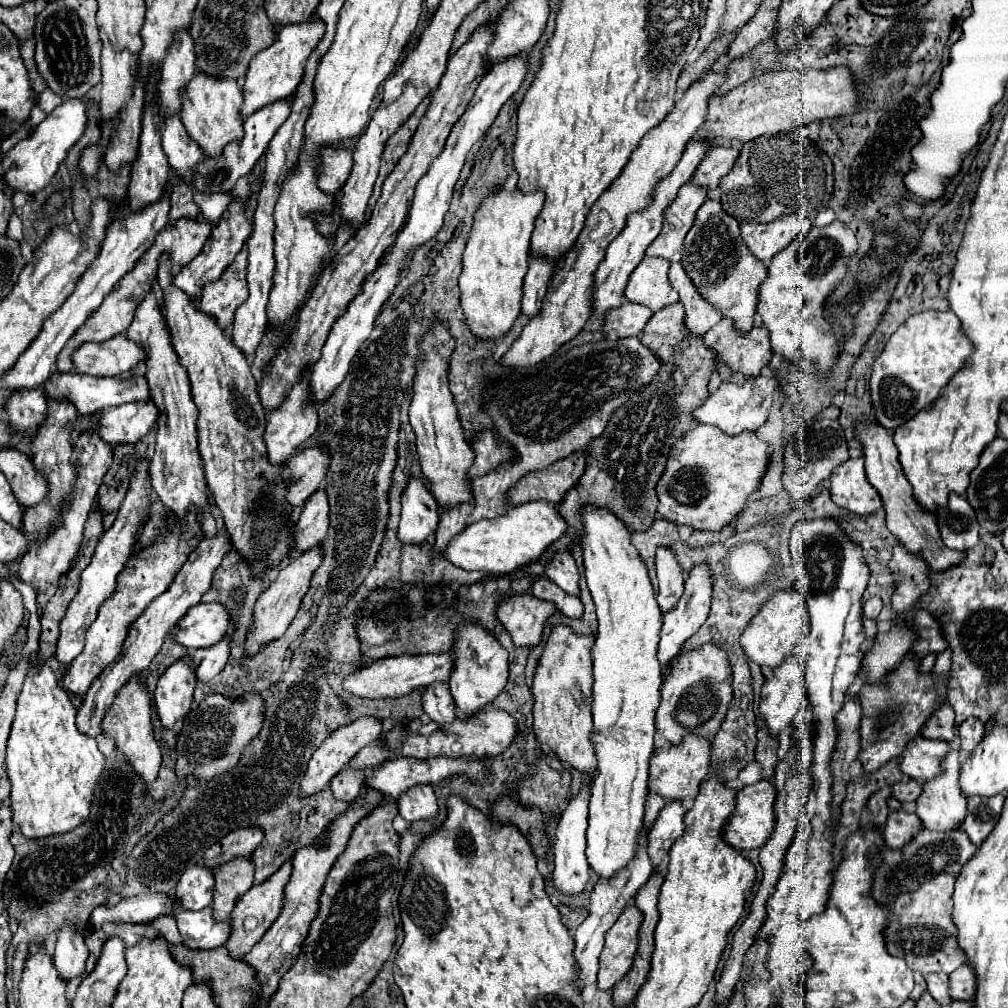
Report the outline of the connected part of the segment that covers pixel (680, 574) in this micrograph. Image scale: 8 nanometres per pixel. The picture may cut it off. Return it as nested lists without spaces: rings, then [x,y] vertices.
[[[660,546],[656,550],[658,570],[658,604],[662,612],[668,612],[684,592],[684,568],[680,566],[674,548]]]

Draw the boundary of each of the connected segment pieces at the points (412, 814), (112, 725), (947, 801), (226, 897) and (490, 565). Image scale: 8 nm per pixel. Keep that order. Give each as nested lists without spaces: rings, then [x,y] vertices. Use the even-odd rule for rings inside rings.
[[[418,786],[398,798],[398,808],[406,822],[432,820],[438,814],[438,798],[432,786]]]
[[[140,674],[130,676],[130,680],[116,692],[114,704],[110,706],[106,718],[102,720],[102,734],[110,736],[116,744],[116,748],[124,754],[136,776],[144,784],[152,784],[158,778],[158,770],[162,766],[162,754],[160,746],[154,738],[154,726],[152,726],[152,698],[146,688],[146,680]]]
[[[958,740],[950,742],[954,744],[954,752],[950,752],[950,756],[946,756],[944,764],[946,764],[946,772],[942,772],[942,776],[936,776],[934,780],[924,784],[924,792],[922,796],[916,800],[916,814],[922,820],[924,828],[930,828],[934,832],[952,832],[952,830],[960,830],[964,826],[966,820],[966,798],[958,796]]]
[[[236,858],[218,866],[216,890],[214,890],[214,918],[228,918],[238,898],[254,884],[254,862],[252,858]]]
[[[526,502],[520,506],[512,506],[504,516],[470,524],[464,532],[460,532],[458,536],[454,536],[454,540],[450,540],[450,544],[444,552],[444,558],[450,560],[454,566],[464,568],[464,570],[484,570],[484,572],[496,574],[496,576],[514,574],[514,572],[530,566],[532,562],[538,562],[540,556],[548,550],[548,546],[554,544],[558,538],[562,538],[566,534],[566,530],[568,530],[568,524],[562,518],[562,514],[558,512],[556,504],[552,504],[552,502]]]

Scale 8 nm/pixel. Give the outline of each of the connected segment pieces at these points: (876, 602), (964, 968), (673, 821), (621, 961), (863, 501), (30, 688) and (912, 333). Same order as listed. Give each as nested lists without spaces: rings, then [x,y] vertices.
[[[868,598],[868,600],[864,602],[864,616],[866,616],[866,618],[876,620],[878,614],[880,614],[880,610],[882,610],[882,600],[880,600],[880,598]]]
[[[962,964],[956,972],[950,974],[950,994],[954,1000],[972,1000],[976,994],[976,972],[970,964]]]
[[[666,804],[656,822],[652,824],[650,832],[648,832],[648,856],[652,860],[654,872],[664,872],[664,864],[668,860],[668,852],[674,844],[674,840],[678,836],[682,836],[684,832],[684,814],[686,808],[684,804]]]
[[[630,900],[616,920],[616,924],[606,932],[606,944],[600,954],[600,970],[598,970],[598,988],[610,990],[616,982],[620,982],[632,968],[634,956],[638,952],[638,930],[642,926],[644,914]]]
[[[862,458],[848,460],[832,472],[830,496],[834,504],[860,516],[874,514],[882,506],[878,492],[866,480]]]
[[[44,664],[40,670],[32,666],[30,674],[24,680],[24,688],[18,696],[18,708],[16,718],[12,724],[10,740],[8,740],[8,776],[12,782],[12,810],[14,810],[14,822],[18,830],[26,838],[48,838],[56,834],[66,834],[86,822],[90,816],[90,808],[94,804],[94,790],[100,784],[106,758],[98,748],[96,738],[86,736],[76,726],[76,708],[68,700],[66,692],[62,690],[62,684],[58,682],[54,670]]]
[[[928,310],[910,316],[890,336],[884,352],[872,366],[870,392],[876,420],[894,430],[922,408],[928,408],[938,398],[940,390],[950,382],[950,378],[966,364],[970,352],[974,352],[974,344],[964,334],[962,324],[952,310]]]

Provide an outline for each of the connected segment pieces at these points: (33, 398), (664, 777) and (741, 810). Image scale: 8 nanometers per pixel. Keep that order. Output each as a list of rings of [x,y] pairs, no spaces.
[[[42,388],[22,390],[16,396],[10,396],[6,402],[6,412],[10,418],[10,426],[18,432],[36,432],[46,420],[46,396],[42,396]]]
[[[686,736],[680,746],[658,748],[650,758],[650,780],[648,788],[654,794],[660,794],[668,800],[694,800],[700,788],[700,782],[708,776],[710,770],[710,742],[700,736]]]
[[[760,780],[752,786],[746,786],[742,790],[738,790],[736,794],[736,808],[734,814],[730,816],[726,828],[724,828],[724,838],[730,846],[738,848],[738,850],[752,850],[752,848],[762,848],[766,844],[766,840],[770,838],[770,834],[774,832],[774,802],[776,802],[776,786],[768,780]]]

